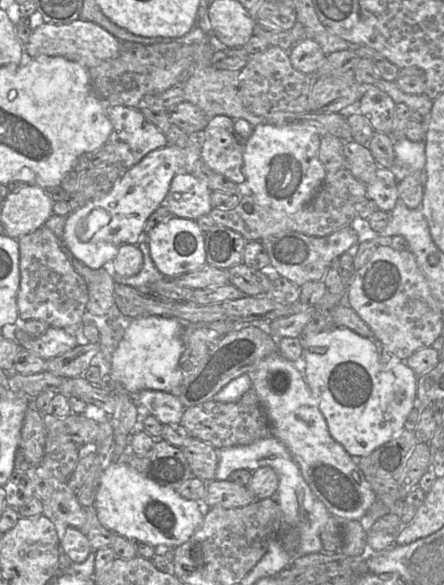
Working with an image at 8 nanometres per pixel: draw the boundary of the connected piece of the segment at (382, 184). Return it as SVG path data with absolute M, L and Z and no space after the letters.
M378 167L374 179L366 184L366 192L378 209L390 213L399 198L397 179L392 170Z

